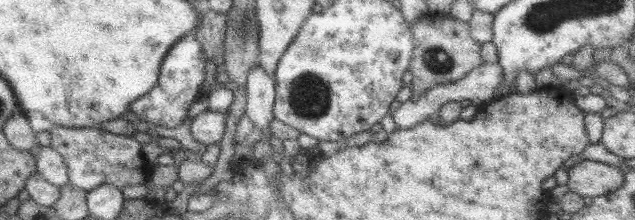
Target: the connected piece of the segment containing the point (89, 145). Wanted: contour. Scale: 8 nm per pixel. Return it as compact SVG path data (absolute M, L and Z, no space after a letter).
M51 127L51 147L63 156L71 184L87 192L105 183L121 189L132 184L146 184L153 166L145 160L141 146L137 140L127 135L99 128Z

